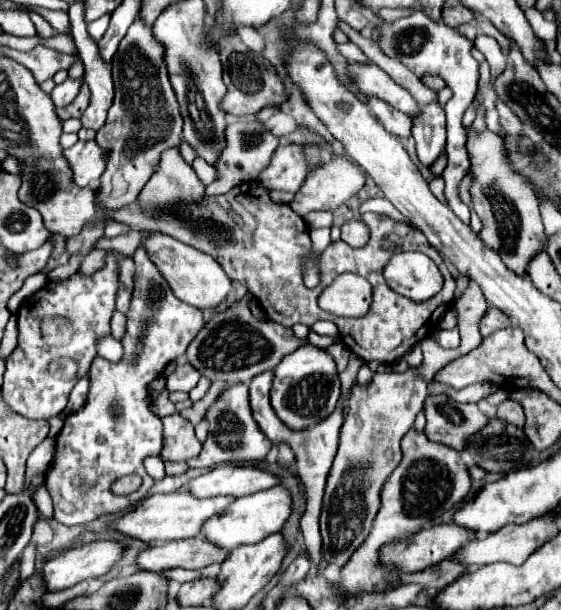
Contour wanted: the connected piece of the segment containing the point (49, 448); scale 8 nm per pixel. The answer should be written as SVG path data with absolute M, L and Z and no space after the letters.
M47 437L40 445L38 445L27 459L25 487L28 490L31 479L37 473L45 472L55 452L55 439Z

